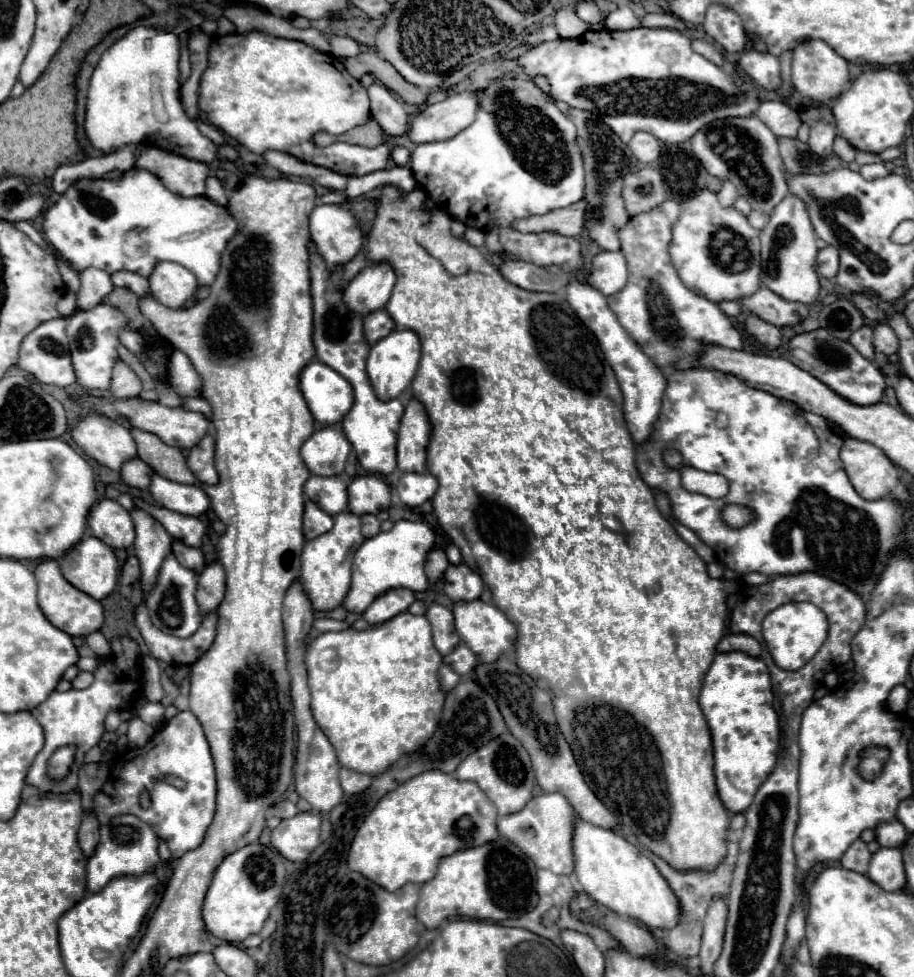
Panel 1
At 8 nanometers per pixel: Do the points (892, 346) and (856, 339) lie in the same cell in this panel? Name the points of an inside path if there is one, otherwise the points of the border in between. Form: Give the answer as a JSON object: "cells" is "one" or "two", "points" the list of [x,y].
{"cells":"two","points":[[873,324],[873,346],[874,351],[876,351],[878,355]]}

